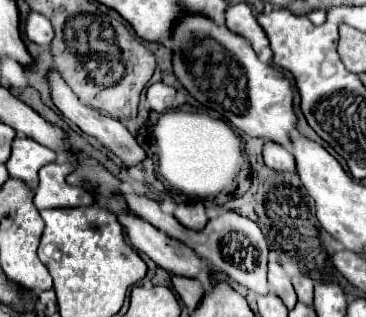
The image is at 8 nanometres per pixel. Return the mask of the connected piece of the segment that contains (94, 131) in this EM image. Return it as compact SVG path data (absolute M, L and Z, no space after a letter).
M51 71L49 83L51 83L51 95L53 95L53 101L55 101L55 105L59 107L59 111L61 111L67 119L71 119L71 121L73 121L73 123L83 131L83 133L95 137L103 147L107 147L109 151L113 151L113 153L115 153L115 155L117 155L125 165L129 165L129 167L139 165L141 161L145 161L147 153L139 147L139 143L135 141L135 137L127 131L127 127L125 127L121 121L111 119L111 117L99 113L97 109L91 109L91 107L83 105L83 103L75 97L75 93L65 85L65 81L61 79L61 75L59 75L57 71Z

